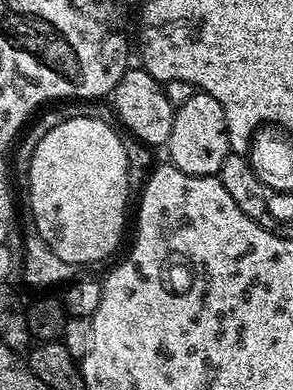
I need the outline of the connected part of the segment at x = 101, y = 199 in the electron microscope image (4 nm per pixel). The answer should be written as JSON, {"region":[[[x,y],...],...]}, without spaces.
{"region":[[[67,117],[63,124],[57,125],[56,128],[49,130],[45,137],[38,142],[37,147],[33,150],[32,164],[29,165],[28,179],[26,186],[31,187],[31,219],[35,222],[33,227],[34,234],[40,235],[45,241],[45,245],[49,245],[49,249],[53,249],[53,253],[57,253],[57,257],[61,257],[61,261],[69,261],[76,265],[82,263],[99,263],[102,259],[107,259],[119,247],[119,242],[123,239],[123,226],[127,223],[127,194],[132,190],[129,185],[129,177],[127,176],[127,158],[125,157],[125,139],[119,136],[109,124],[106,118],[90,119],[89,117]]]}

